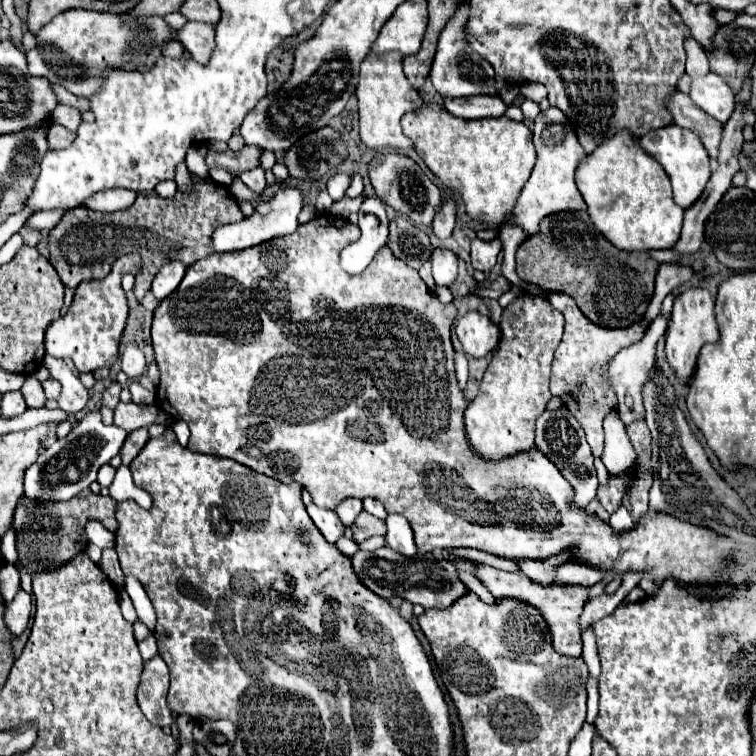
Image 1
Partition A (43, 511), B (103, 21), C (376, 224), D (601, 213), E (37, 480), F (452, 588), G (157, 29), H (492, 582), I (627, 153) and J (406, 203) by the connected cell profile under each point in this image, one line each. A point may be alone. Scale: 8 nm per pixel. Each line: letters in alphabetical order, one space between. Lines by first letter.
A
B G
C
D I
E
F
H
J

